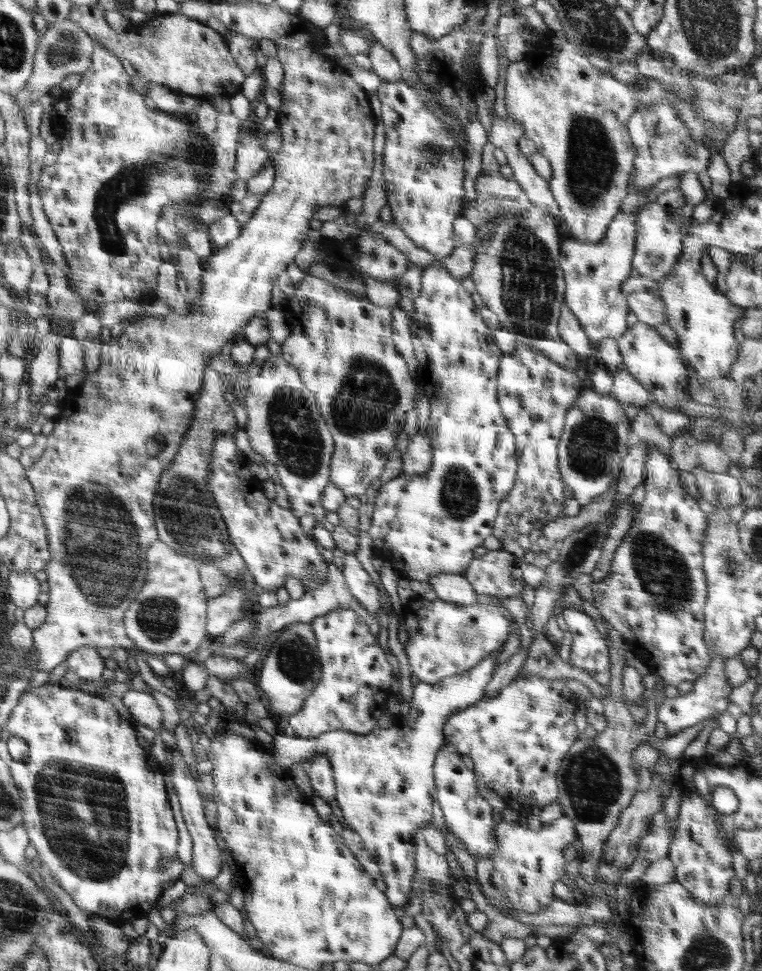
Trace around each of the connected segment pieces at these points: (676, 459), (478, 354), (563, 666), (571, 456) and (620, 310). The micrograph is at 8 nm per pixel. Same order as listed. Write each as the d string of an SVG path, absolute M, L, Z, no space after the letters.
M686 432L670 438L671 470L691 472L697 466L718 473L736 473L735 463L714 441L698 441Z
M438 261L431 262L430 266L424 267L422 270L422 278L420 278L420 293L414 299L414 312L410 317L410 332L412 333L412 345L414 355L418 360L418 372L414 375L415 383L424 390L424 394L430 400L430 444L434 450L434 460L430 472L413 476L412 478L401 474L399 477L392 479L378 490L376 502L374 502L374 512L372 513L372 524L368 532L373 540L375 556L382 560L389 560L396 568L400 578L413 578L420 582L429 582L432 575L442 574L462 574L474 558L472 550L477 546L481 546L485 538L488 538L493 531L493 522L495 521L501 502L510 493L516 482L516 446L514 446L515 438L510 434L506 419L501 413L500 405L497 397L497 372L503 353L496 345L493 336L493 330L484 324L481 311L474 305L471 294L469 294L462 286L459 280L454 280Z
M537 634L530 645L528 658L519 668L517 676L539 676L548 680L570 678L581 682L593 697L602 701L606 697L608 687L595 682L583 668L563 662L557 651L557 644L546 634Z
M582 389L575 405L565 416L564 434L558 444L560 474L565 487L581 506L602 496L621 474L621 462L632 444L631 421L620 403L610 394L602 395L594 389Z
M616 214L613 222L608 225L604 239L578 241L564 234L560 246L559 264L565 277L565 305L574 313L582 330L586 332L590 343L597 348L606 338L618 339L628 330L627 314L629 306L622 292L622 282L631 278L632 259L635 254L636 216L634 214Z

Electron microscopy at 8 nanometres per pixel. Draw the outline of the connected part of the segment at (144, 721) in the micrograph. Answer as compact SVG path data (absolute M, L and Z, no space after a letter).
M131 688L124 694L121 702L128 708L135 722L149 727L156 734L160 732L163 725L162 710L152 694L136 692Z

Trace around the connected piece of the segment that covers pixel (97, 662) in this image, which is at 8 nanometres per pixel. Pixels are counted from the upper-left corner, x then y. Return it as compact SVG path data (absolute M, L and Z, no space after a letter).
M86 646L75 650L66 657L68 671L74 672L81 681L96 680L102 676L104 672L103 657L97 651L95 646Z

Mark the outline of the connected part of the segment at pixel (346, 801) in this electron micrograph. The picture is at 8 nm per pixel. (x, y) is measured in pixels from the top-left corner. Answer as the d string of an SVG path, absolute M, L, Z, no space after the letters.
M503 646L491 652L474 668L460 675L443 678L437 684L418 682L414 687L414 696L410 700L410 714L402 717L400 726L392 726L386 730L378 726L377 730L366 735L358 735L344 730L326 732L316 738L288 737L281 731L273 737L273 748L270 754L278 760L278 766L289 769L294 764L302 764L306 760L314 759L318 753L326 755L330 765L333 765L335 778L335 801L342 811L345 823L362 839L365 850L368 850L374 862L379 864L382 878L386 882L386 898L393 906L402 906L406 896L413 888L417 870L415 867L415 834L420 828L426 827L432 821L432 804L437 799L437 788L433 778L433 765L439 749L443 746L442 727L446 719L456 711L466 709L482 700L484 690L496 668L496 657L502 652Z

